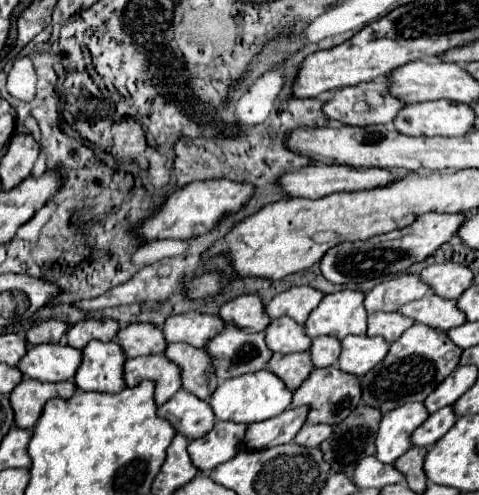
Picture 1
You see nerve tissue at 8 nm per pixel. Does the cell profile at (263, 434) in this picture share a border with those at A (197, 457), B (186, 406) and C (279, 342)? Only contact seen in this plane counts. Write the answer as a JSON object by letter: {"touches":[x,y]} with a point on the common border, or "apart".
{"A":{"touches":[242,436]},"B":"apart","C":"apart"}

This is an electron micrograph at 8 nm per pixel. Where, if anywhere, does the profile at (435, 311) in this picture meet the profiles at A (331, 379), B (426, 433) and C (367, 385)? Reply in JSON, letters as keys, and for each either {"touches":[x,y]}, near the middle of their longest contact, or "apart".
{"A":"apart","B":"apart","C":{"touches":[430,327]}}

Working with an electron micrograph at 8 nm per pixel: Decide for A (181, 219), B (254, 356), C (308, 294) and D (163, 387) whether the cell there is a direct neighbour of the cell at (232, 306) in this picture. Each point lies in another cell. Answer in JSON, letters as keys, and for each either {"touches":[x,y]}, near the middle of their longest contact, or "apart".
{"A":"apart","B":{"touches":[244,329]},"C":{"touches":[265,312]},"D":"apart"}

